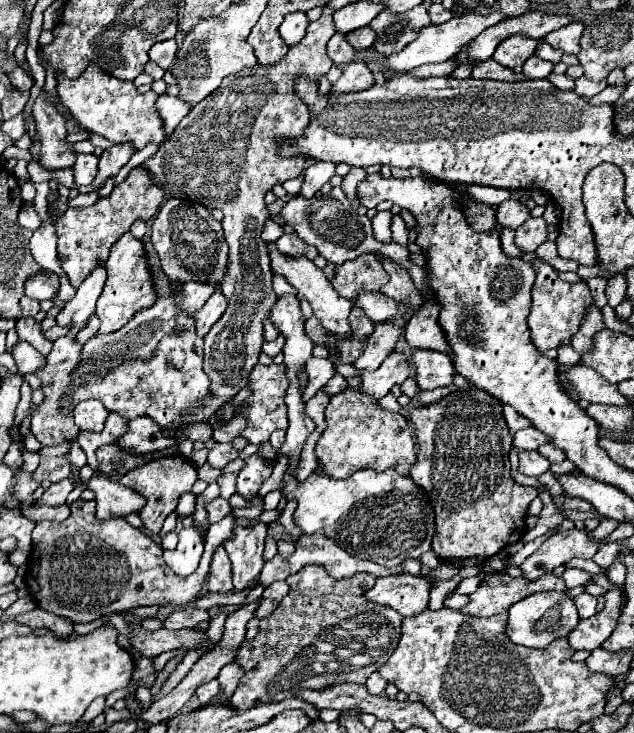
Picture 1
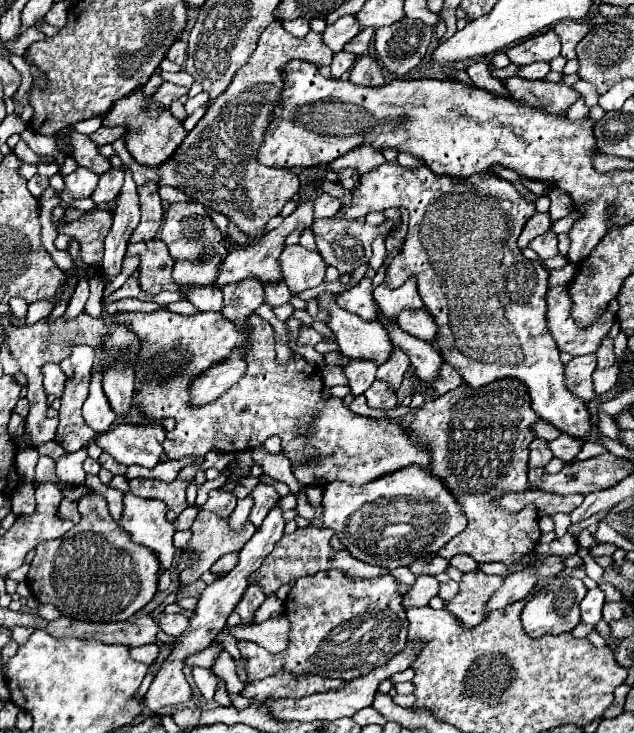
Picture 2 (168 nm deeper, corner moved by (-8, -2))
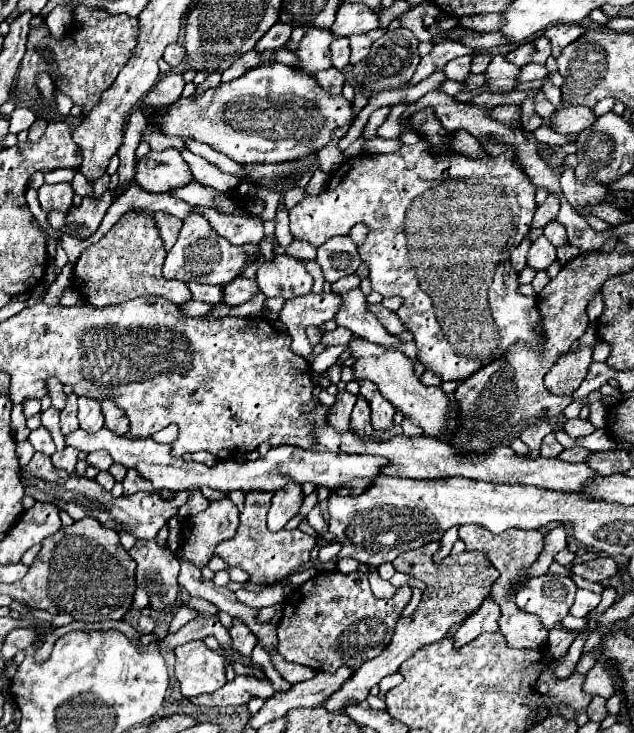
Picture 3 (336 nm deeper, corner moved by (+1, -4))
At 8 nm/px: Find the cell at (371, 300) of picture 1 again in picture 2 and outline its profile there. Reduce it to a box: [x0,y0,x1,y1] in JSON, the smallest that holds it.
[336,277,376,321]

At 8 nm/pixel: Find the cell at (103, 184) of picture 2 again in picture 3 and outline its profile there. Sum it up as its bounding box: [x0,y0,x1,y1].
[63,189,113,237]

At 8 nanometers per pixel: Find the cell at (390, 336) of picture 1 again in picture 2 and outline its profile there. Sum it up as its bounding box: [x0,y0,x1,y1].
[344,361,378,395]

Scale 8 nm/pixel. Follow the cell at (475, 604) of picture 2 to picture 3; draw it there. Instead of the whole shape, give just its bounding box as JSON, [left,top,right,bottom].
[321,543,499,711]

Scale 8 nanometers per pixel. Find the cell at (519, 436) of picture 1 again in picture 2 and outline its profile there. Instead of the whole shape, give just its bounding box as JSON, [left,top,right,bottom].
[550,433,582,463]

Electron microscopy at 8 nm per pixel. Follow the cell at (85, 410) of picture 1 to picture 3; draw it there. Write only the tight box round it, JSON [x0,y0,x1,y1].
[79,397,103,431]

